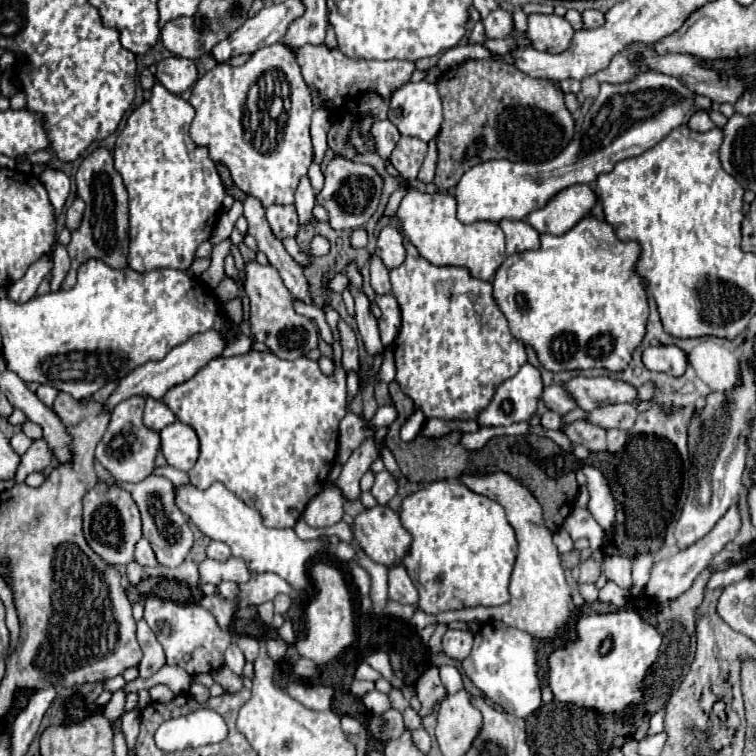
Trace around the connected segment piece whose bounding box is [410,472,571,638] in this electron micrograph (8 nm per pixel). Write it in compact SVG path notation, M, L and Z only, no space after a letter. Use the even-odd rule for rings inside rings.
M493 472L493 474L463 474L459 478L467 488L471 488L477 494L483 494L495 502L499 502L505 508L507 520L513 526L519 542L519 554L517 562L511 574L511 602L499 608L478 606L475 608L466 608L461 610L447 611L437 615L428 615L422 611L417 611L411 624L418 630L422 630L429 624L449 624L453 621L473 620L488 622L492 618L503 620L509 626L527 630L535 638L553 638L569 620L571 614L571 588L567 586L561 560L559 560L559 550L553 544L553 534L545 526L543 520L543 508L539 500L533 496L533 492L523 486L517 478L509 476L507 472ZM533 606L535 606L535 618L533 618Z

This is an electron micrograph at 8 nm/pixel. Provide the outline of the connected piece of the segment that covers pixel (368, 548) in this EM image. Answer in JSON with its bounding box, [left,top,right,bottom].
[353,504,411,566]

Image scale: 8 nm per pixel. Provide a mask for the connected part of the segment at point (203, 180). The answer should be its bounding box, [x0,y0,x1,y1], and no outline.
[113,80,225,272]

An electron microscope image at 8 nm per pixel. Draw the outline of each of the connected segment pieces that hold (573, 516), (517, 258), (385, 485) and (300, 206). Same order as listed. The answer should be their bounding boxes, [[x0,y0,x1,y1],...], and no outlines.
[[563,508,603,550],[493,214,649,370],[371,470,397,504],[295,178,315,226]]

